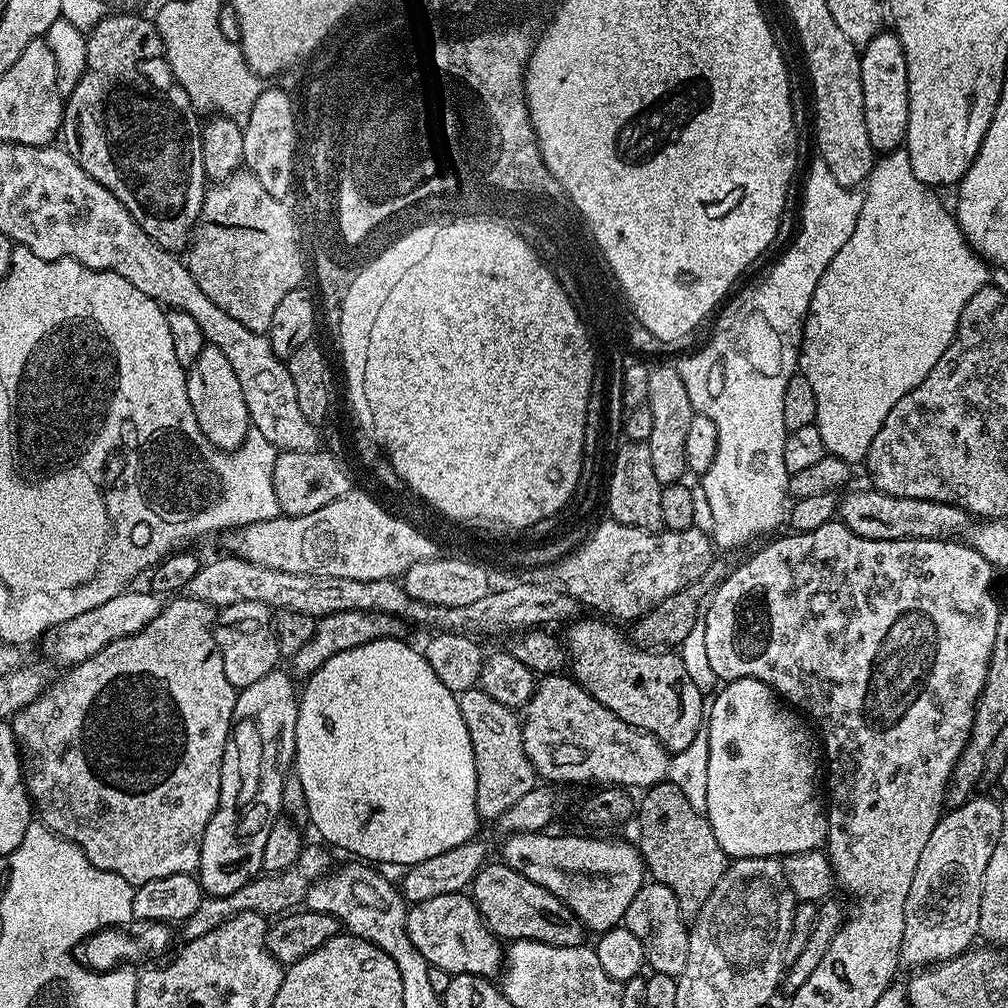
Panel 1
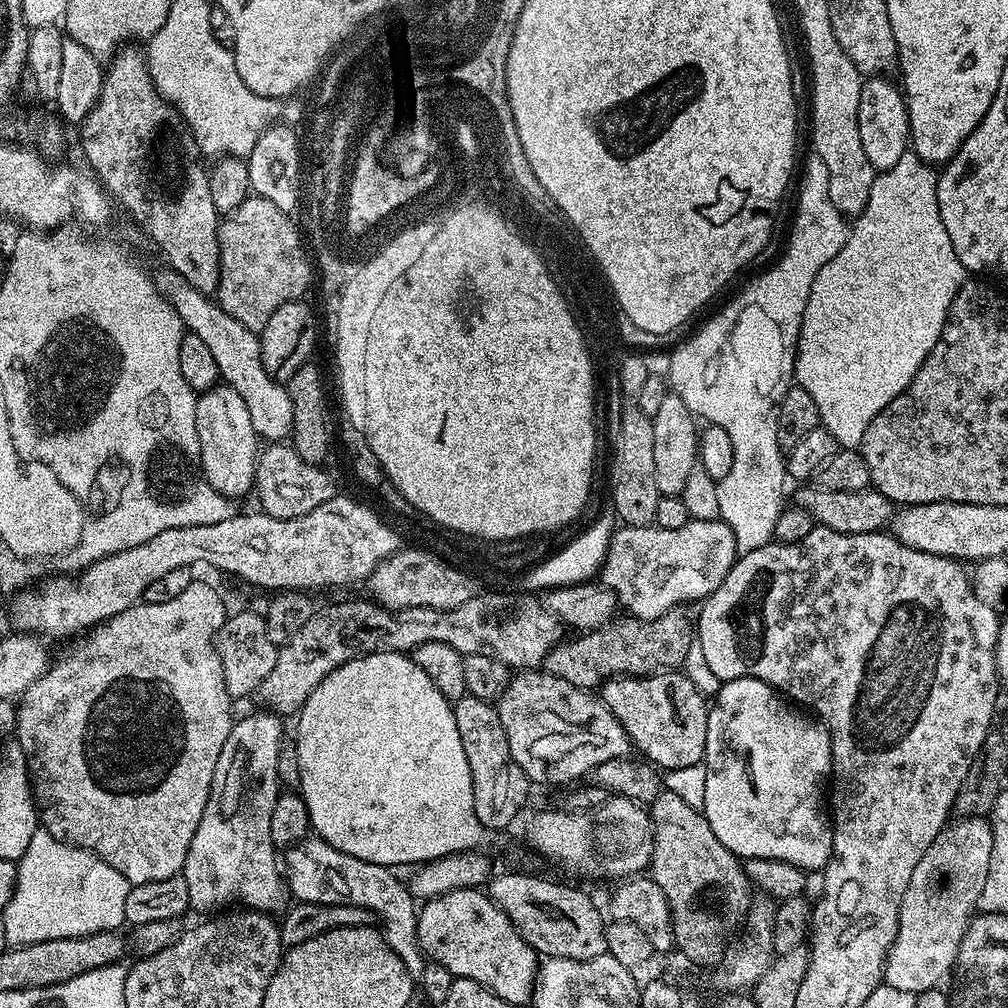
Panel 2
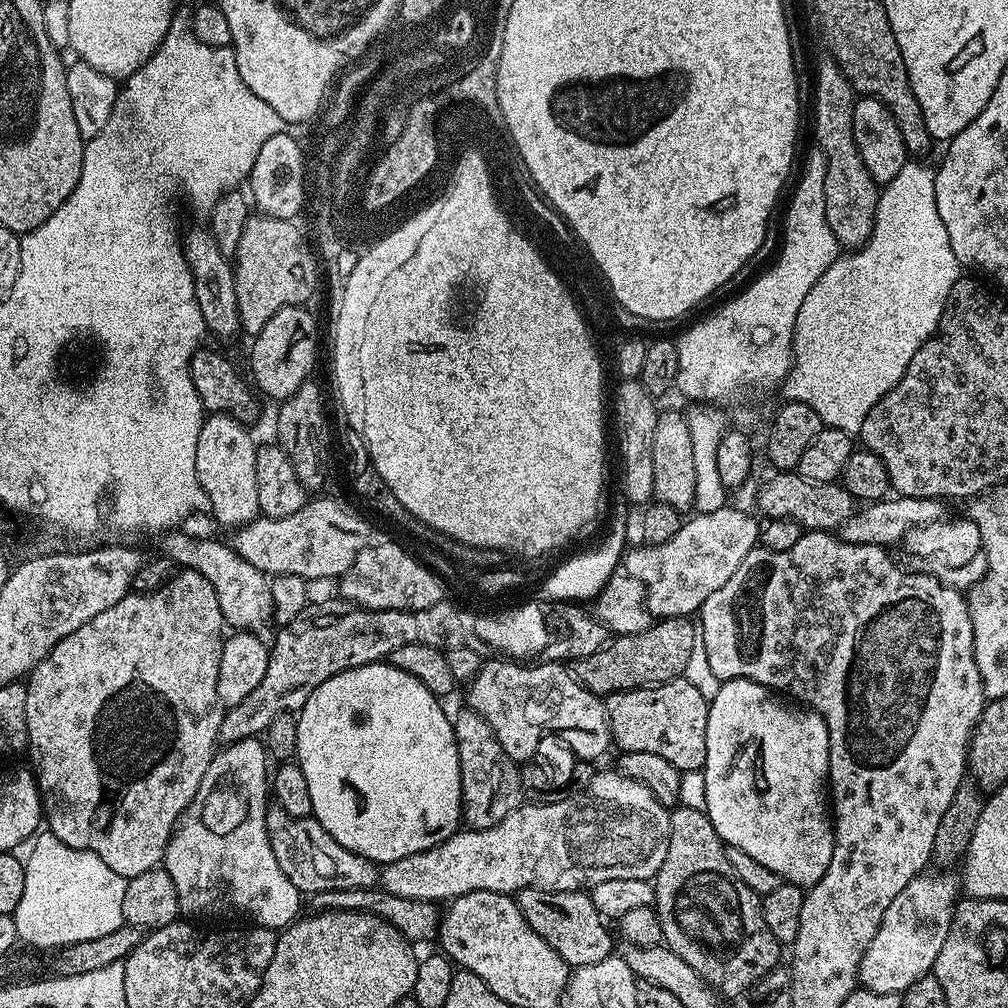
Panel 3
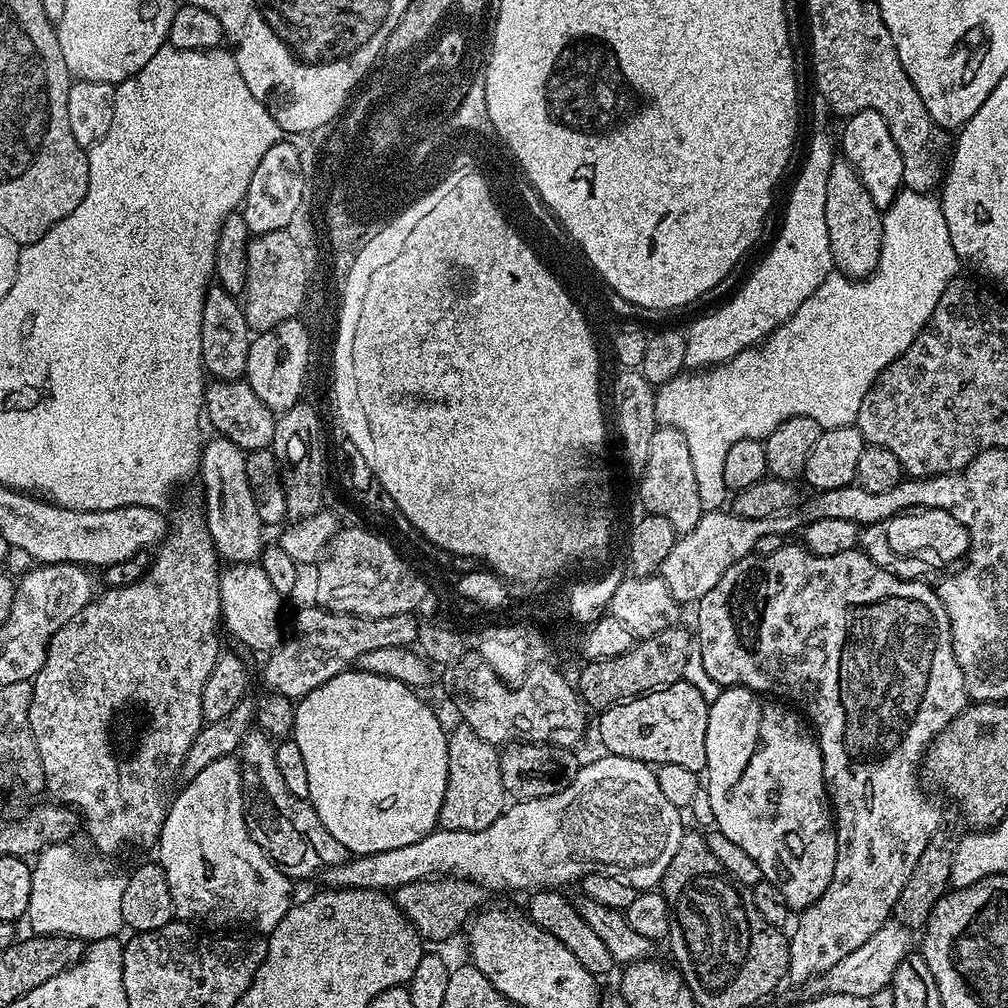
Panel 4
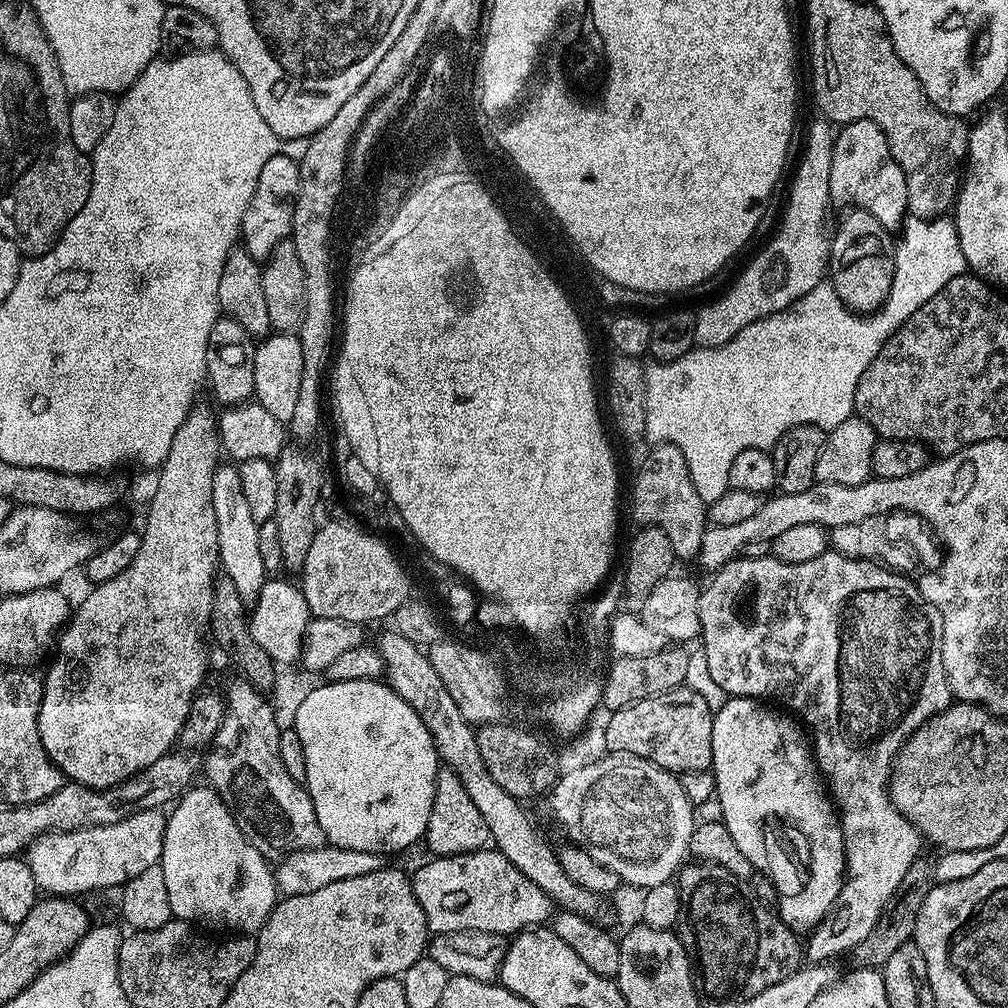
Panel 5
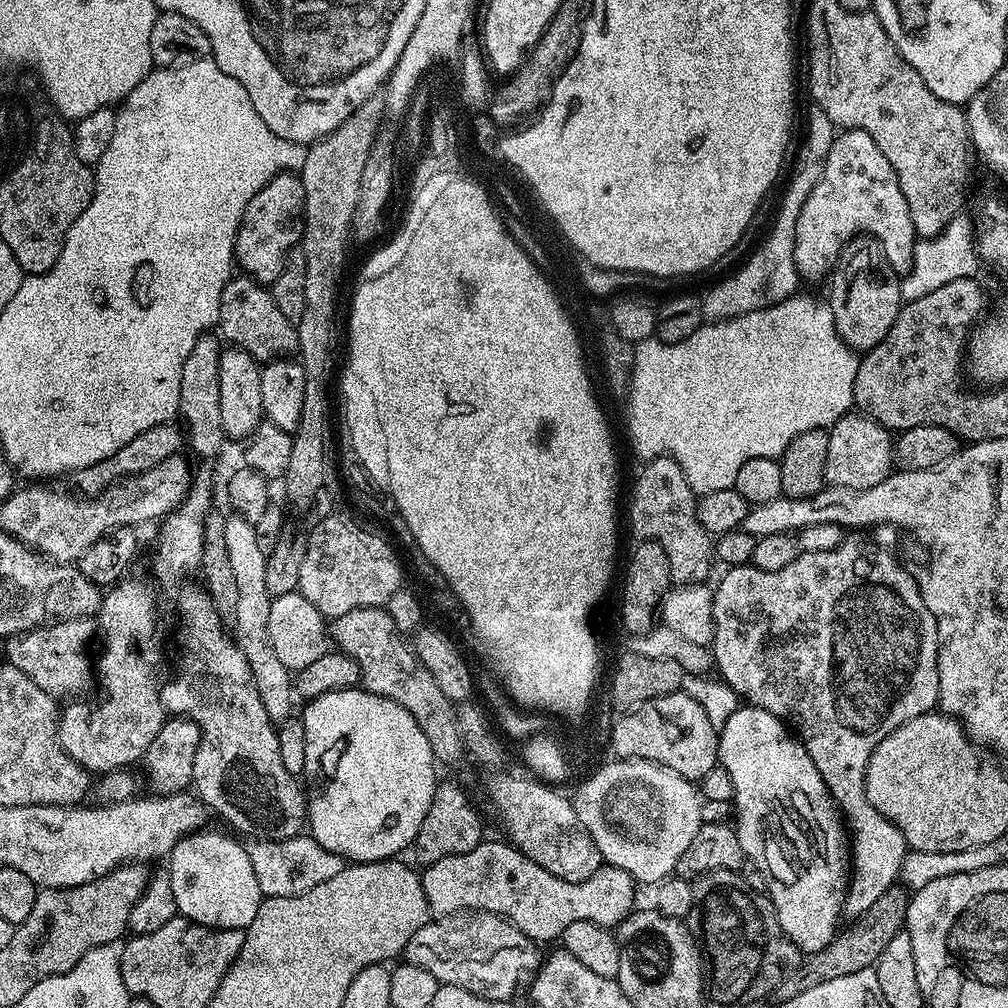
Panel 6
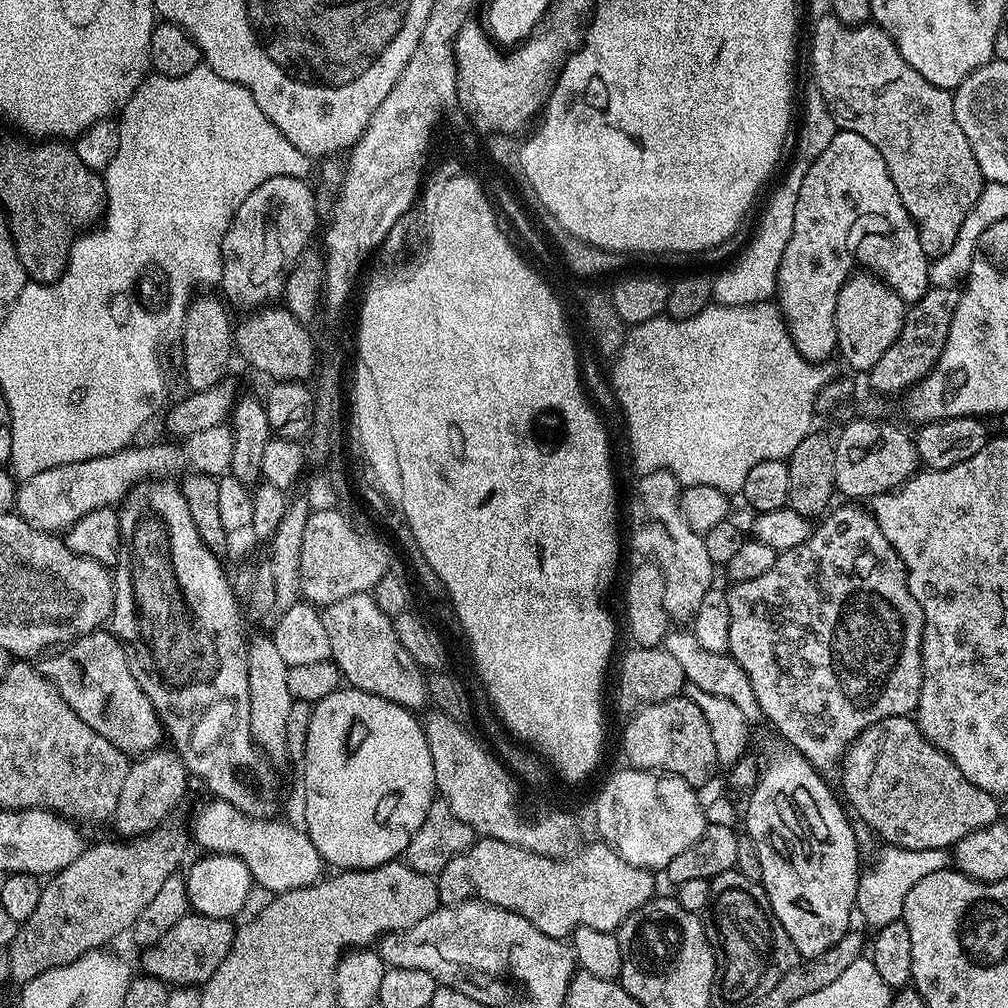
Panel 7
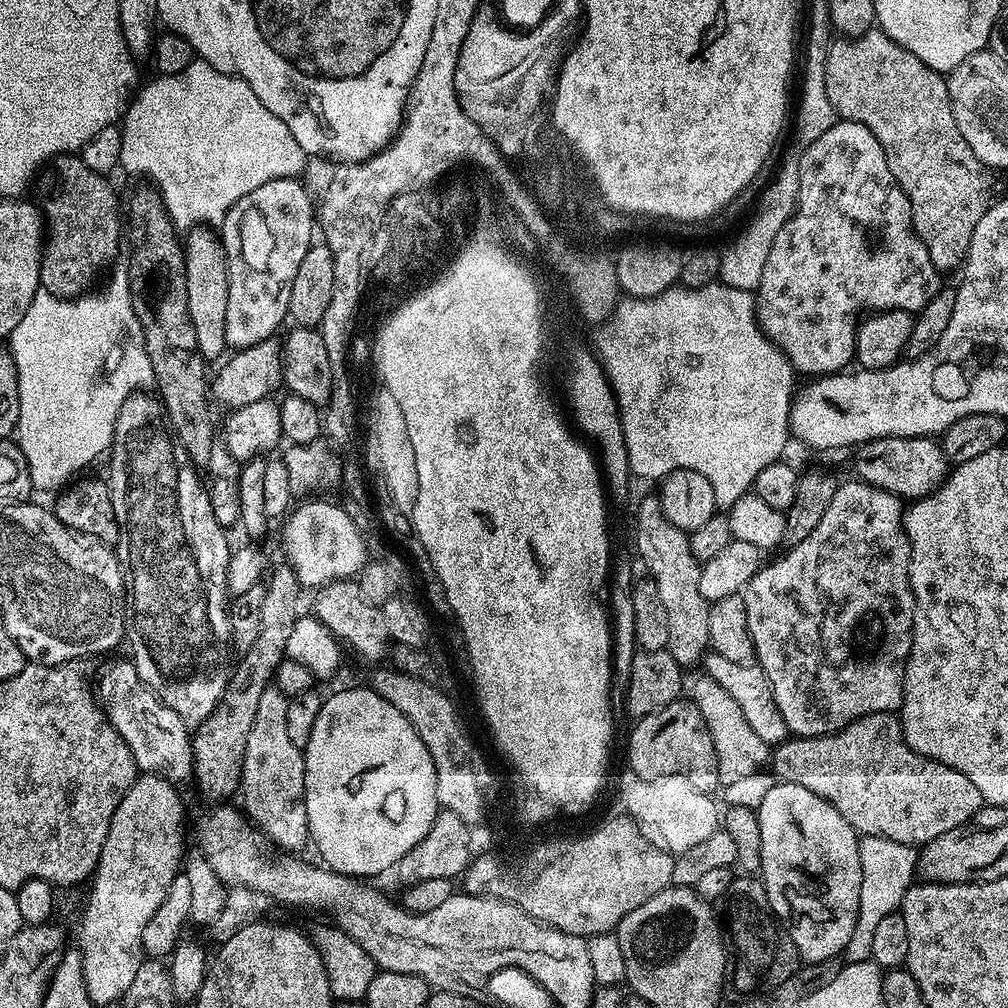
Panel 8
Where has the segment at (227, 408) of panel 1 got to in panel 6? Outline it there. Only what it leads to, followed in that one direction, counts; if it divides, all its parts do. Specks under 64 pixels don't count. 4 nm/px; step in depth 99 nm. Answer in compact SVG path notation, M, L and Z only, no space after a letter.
M235 514L226 519L226 547L230 553L230 562L234 569L238 586L238 610L234 621L234 639L236 645L246 654L246 662L250 662L250 674L254 674L254 686L258 686L258 698L262 698L262 706L266 706L266 714L274 722L285 720L293 715L292 696L294 697L294 676L274 654L274 646L270 646L270 634L266 630L266 622L270 618L270 606L274 597L266 590L266 553L258 547L256 525L246 522L246 518Z

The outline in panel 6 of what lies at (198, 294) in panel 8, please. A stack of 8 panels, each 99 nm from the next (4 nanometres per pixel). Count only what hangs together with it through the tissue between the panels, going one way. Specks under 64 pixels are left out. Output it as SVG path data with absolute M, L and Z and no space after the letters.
M212 334L200 336L194 350L190 350L190 358L186 358L186 366L182 366L178 416L181 421L184 419L182 428L186 433L187 447L189 449L192 447L200 456L216 456L220 452L220 447L226 444L222 430L222 409L218 402L218 362L222 344L215 335L213 336Z

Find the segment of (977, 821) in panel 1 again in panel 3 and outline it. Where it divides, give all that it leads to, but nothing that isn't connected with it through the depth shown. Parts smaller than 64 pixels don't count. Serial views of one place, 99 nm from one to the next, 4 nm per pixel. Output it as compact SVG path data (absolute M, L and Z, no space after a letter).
M925 870L916 876L886 906L878 934L864 951L860 963L859 983L874 994L894 994L900 996L918 978L929 975L936 967L938 950L946 942L946 934L952 925L952 912L962 896L962 880L952 870Z

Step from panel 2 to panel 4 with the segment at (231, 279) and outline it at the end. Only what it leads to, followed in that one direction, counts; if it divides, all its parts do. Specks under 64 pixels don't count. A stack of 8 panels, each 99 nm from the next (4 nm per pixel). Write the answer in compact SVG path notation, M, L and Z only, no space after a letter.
M262 232L253 235L248 242L248 265L242 303L246 322L253 333L274 330L287 320L296 319L293 312L299 308L304 292L304 264L292 243L283 232Z

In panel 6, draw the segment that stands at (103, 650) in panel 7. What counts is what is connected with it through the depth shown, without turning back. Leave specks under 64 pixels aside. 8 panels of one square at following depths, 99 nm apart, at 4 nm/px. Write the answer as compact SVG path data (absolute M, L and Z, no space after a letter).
M79 616L78 618L69 618L68 620L58 620L54 624L43 626L32 626L27 629L28 633L24 637L19 634L13 634L3 641L4 652L8 655L7 663L13 668L20 668L34 686L39 686L46 690L54 698L60 696L72 696L68 698L80 698L83 692L88 692L94 688L94 664L88 660L88 643L95 641L98 636L98 624L95 619Z

